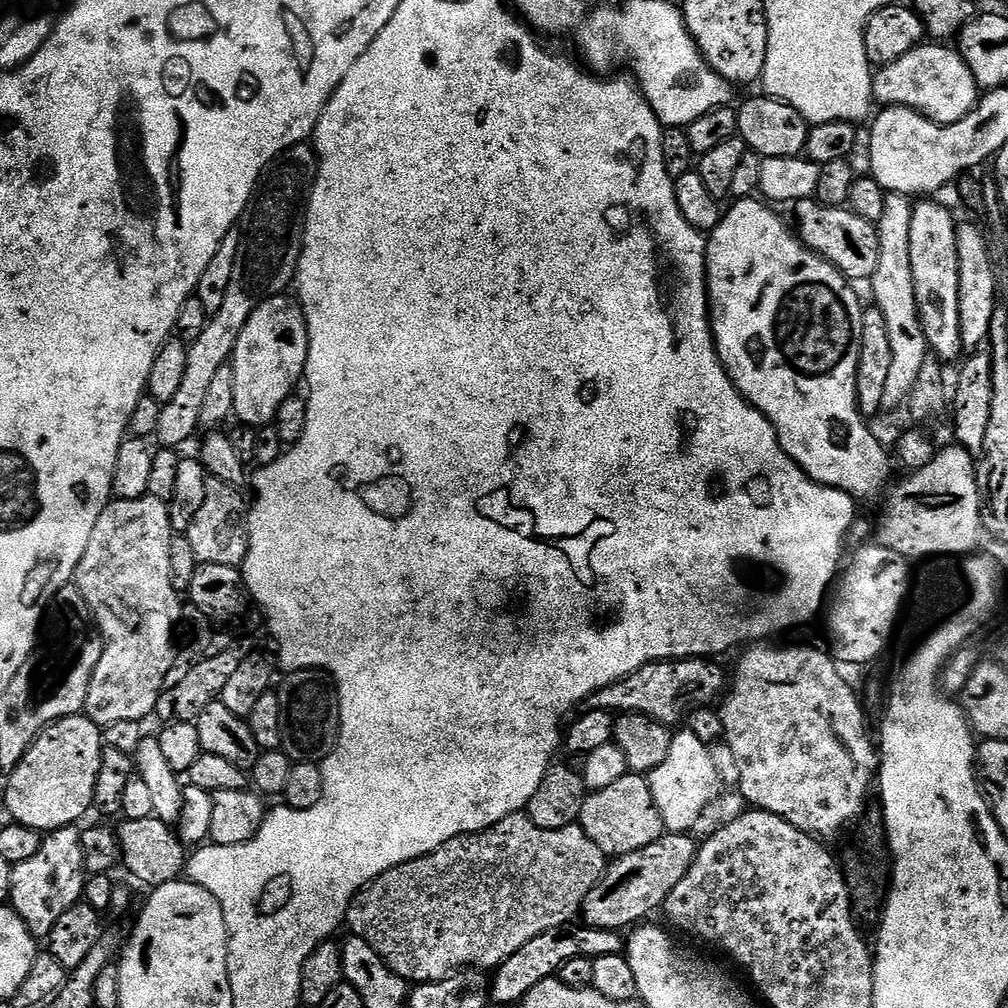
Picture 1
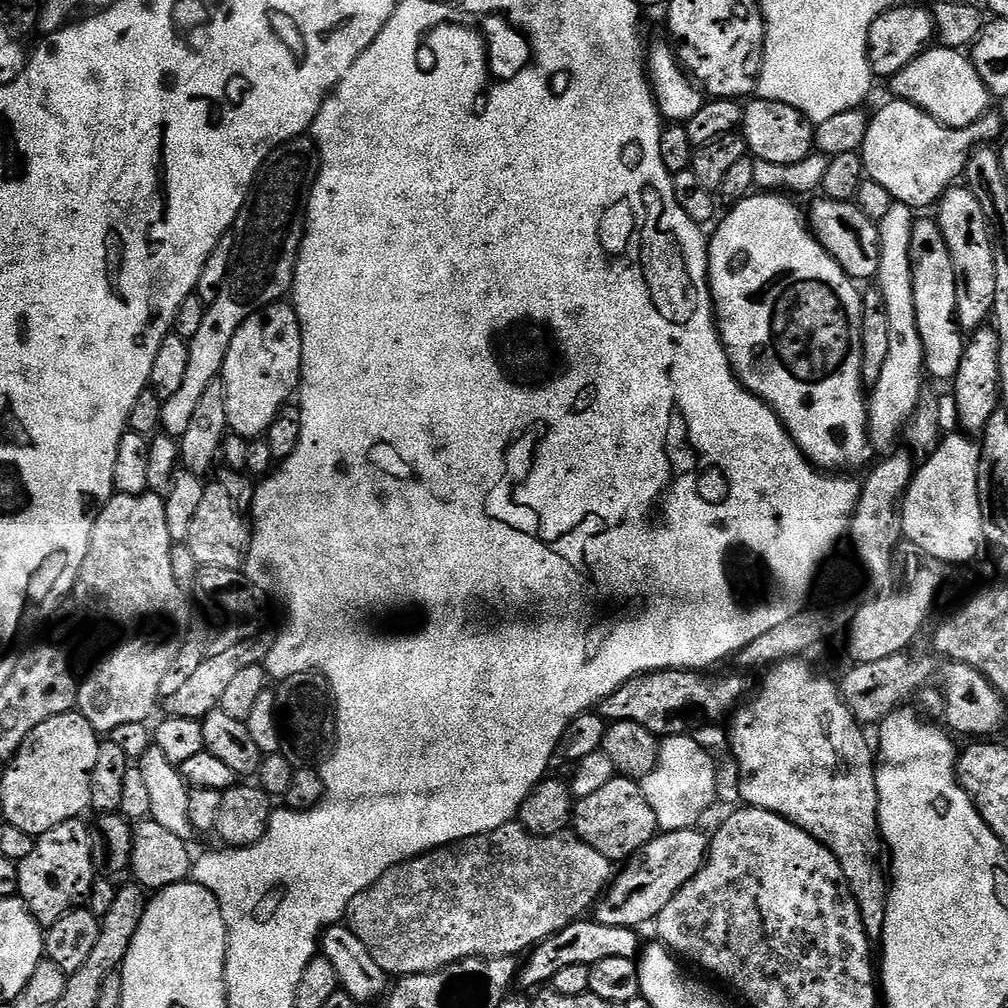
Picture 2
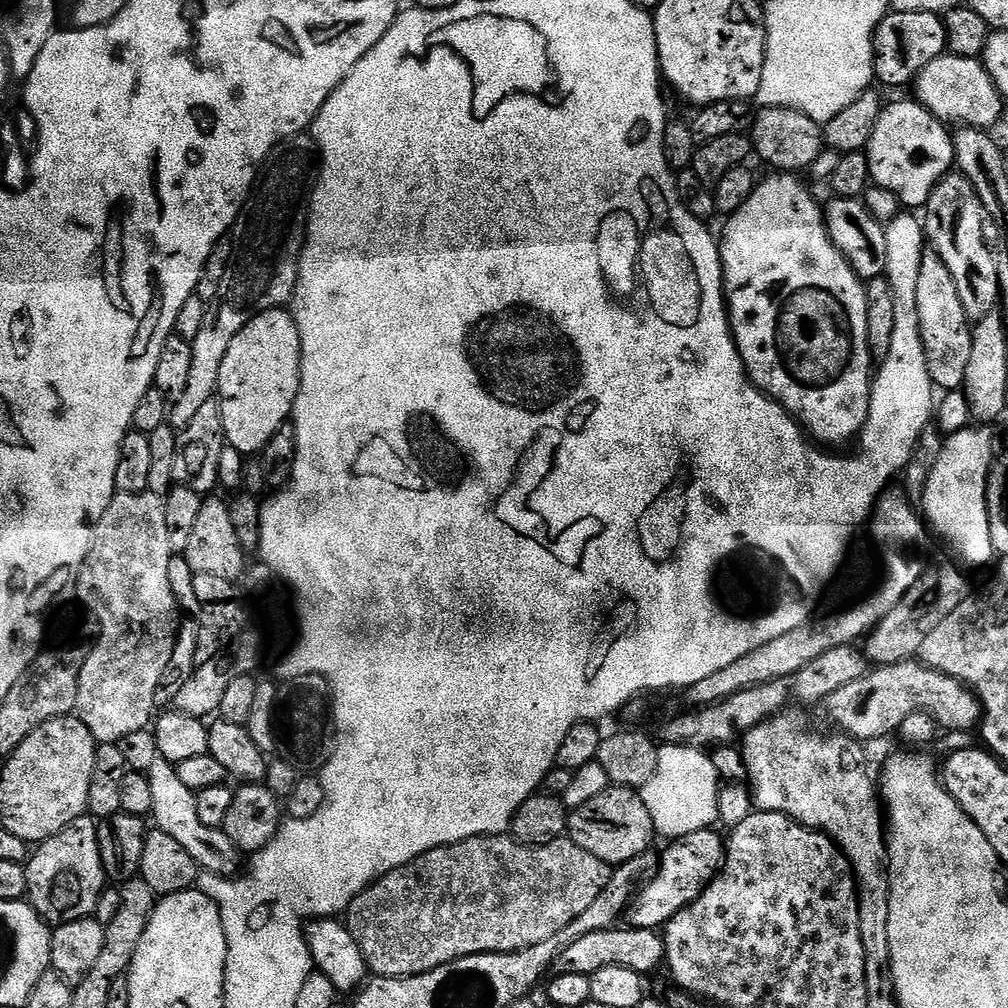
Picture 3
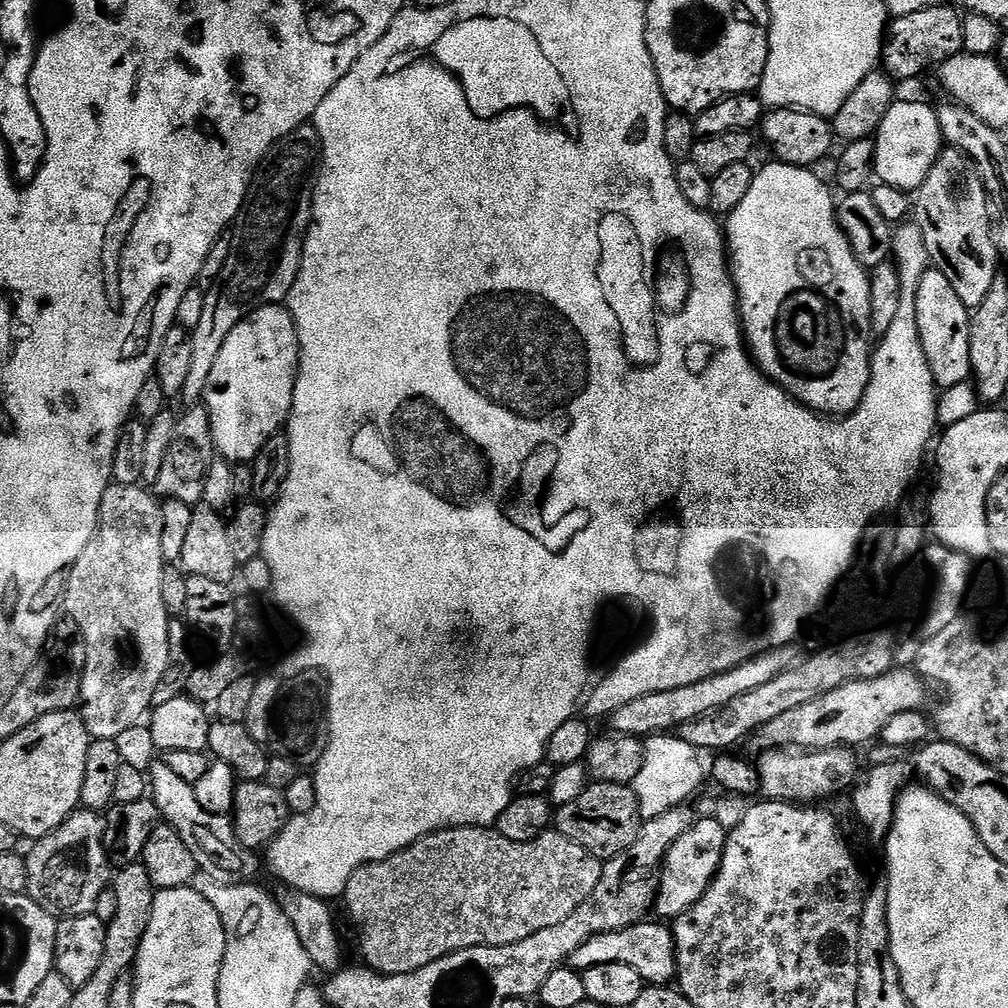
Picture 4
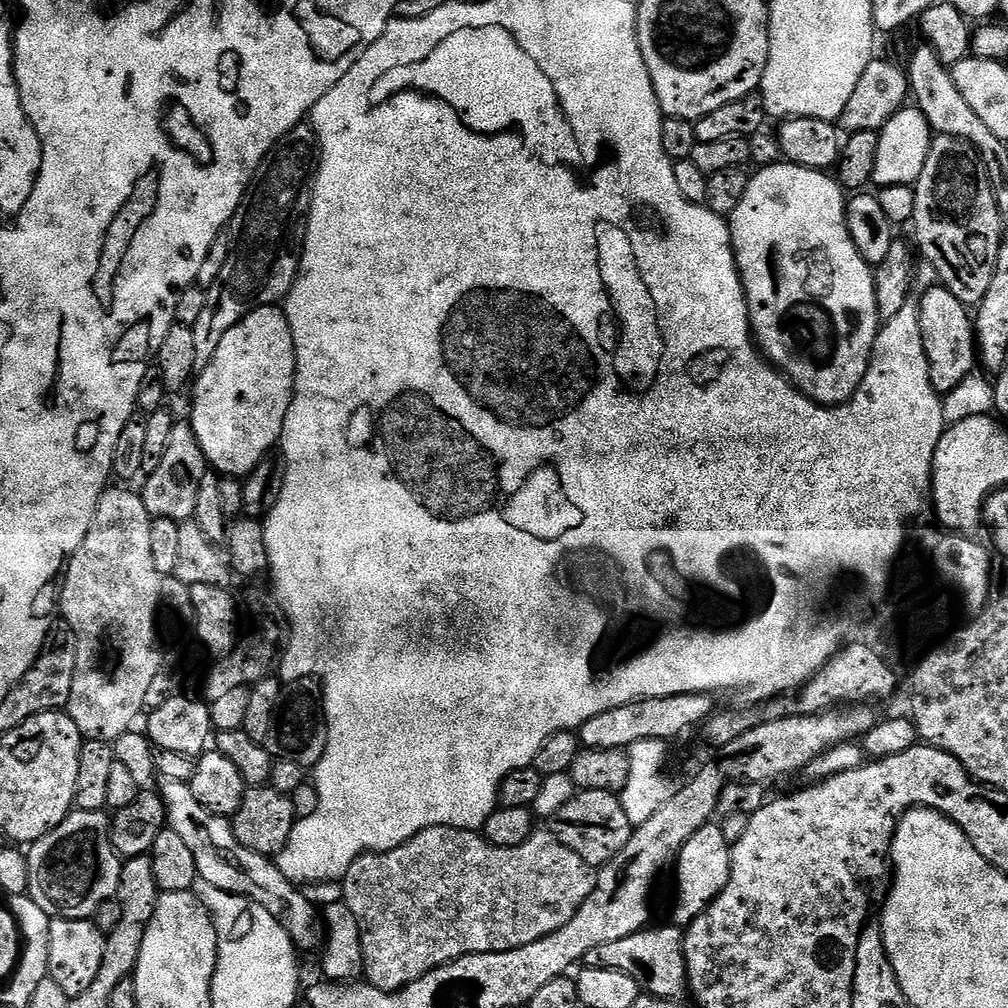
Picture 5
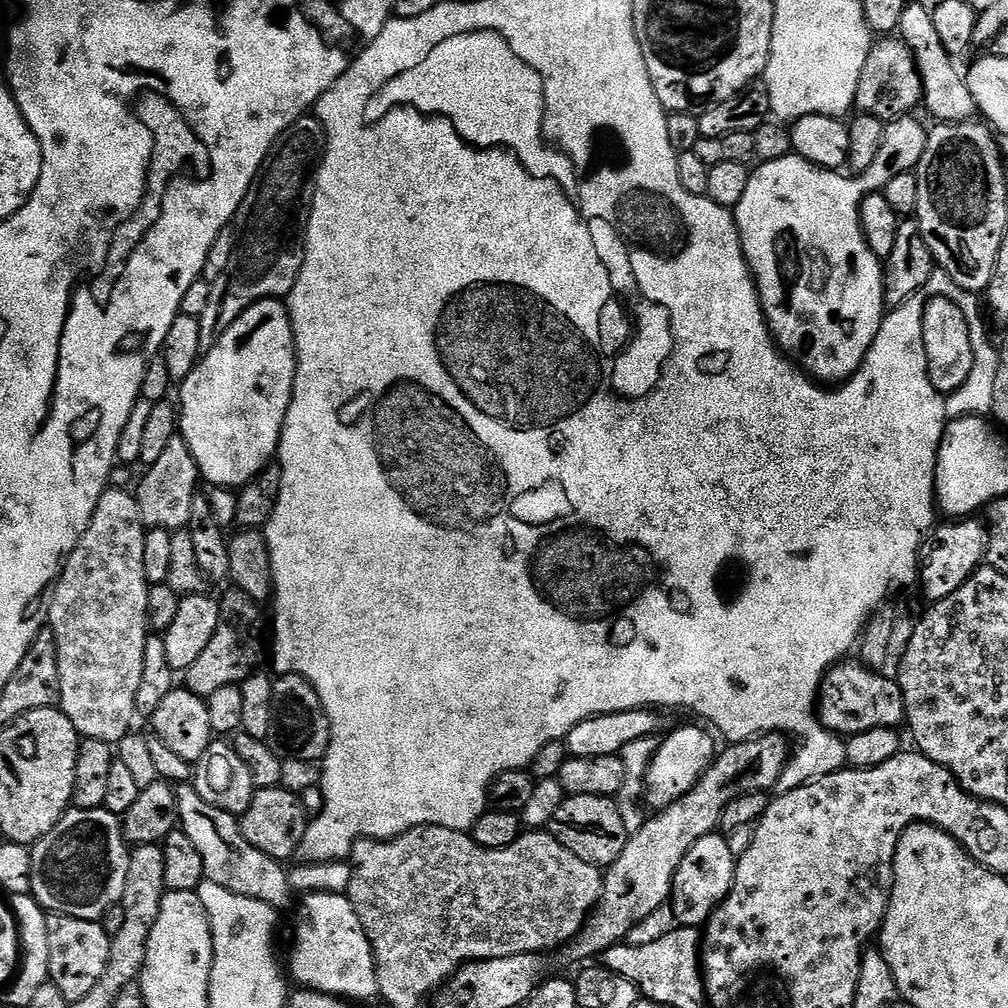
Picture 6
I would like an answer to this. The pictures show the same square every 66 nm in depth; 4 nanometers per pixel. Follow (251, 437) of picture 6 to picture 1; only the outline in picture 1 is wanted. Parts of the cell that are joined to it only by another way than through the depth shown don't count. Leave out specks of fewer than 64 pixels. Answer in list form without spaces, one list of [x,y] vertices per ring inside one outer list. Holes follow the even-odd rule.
[[[281,294],[263,300],[254,310],[254,314],[250,314],[250,322],[242,326],[242,334],[232,351],[230,380],[234,384],[233,413],[235,419],[240,419],[237,421],[241,425],[257,430],[275,421],[278,406],[282,406],[282,402],[286,402],[286,398],[297,391],[296,383],[299,385],[304,379],[304,367],[308,357],[308,323],[299,299],[289,296]]]

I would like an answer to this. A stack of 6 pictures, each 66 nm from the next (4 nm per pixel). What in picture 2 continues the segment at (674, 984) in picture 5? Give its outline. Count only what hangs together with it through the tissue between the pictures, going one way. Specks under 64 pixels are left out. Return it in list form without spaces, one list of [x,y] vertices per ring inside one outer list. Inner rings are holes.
[[[595,918],[575,920],[554,935],[546,937],[541,944],[535,945],[527,953],[528,961],[522,964],[518,972],[519,987],[539,989],[541,986],[551,985],[555,975],[568,966],[591,966],[598,962],[606,962],[606,958],[636,960],[642,951],[640,934],[634,928],[600,924]]]

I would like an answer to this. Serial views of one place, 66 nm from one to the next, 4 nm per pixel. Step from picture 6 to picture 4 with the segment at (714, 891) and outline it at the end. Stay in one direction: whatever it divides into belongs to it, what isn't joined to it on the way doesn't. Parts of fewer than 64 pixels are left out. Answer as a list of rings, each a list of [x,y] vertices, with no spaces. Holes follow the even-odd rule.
[[[700,818],[697,819],[694,827],[686,830],[686,834],[682,834],[682,838],[678,838],[678,842],[674,842],[674,846],[670,846],[658,876],[660,888],[656,892],[654,905],[655,915],[660,915],[657,917],[678,917],[693,908],[702,898],[702,894],[706,894],[706,890],[712,885],[712,880],[716,876],[716,871],[720,869],[728,833],[729,829],[718,826],[715,818],[708,820]]]

